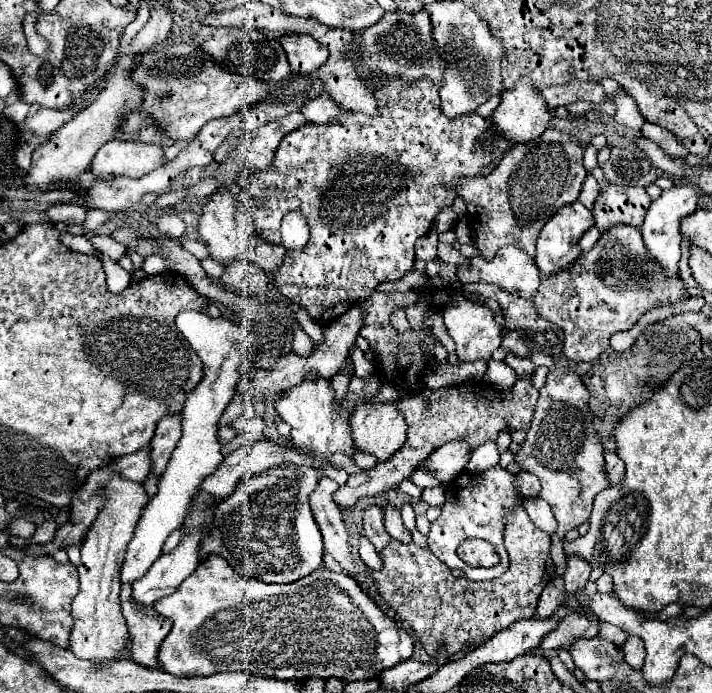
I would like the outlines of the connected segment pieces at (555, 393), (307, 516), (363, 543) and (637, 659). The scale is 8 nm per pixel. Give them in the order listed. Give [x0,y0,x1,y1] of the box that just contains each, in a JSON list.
[[514,368,610,576],[204,464,324,584],[358,538,382,570],[622,638,644,668]]

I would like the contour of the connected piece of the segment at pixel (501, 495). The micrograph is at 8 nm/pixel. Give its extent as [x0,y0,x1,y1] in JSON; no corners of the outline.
[428,466,520,580]

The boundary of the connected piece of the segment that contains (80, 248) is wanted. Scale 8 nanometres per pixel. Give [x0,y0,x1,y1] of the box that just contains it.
[59,232,95,255]

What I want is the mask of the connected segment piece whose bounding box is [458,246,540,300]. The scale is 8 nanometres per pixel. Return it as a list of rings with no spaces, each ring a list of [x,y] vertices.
[[[504,246],[496,252],[492,260],[472,258],[472,266],[458,268],[460,282],[490,282],[504,290],[532,300],[536,288],[540,286],[540,268],[534,258],[522,248]]]

